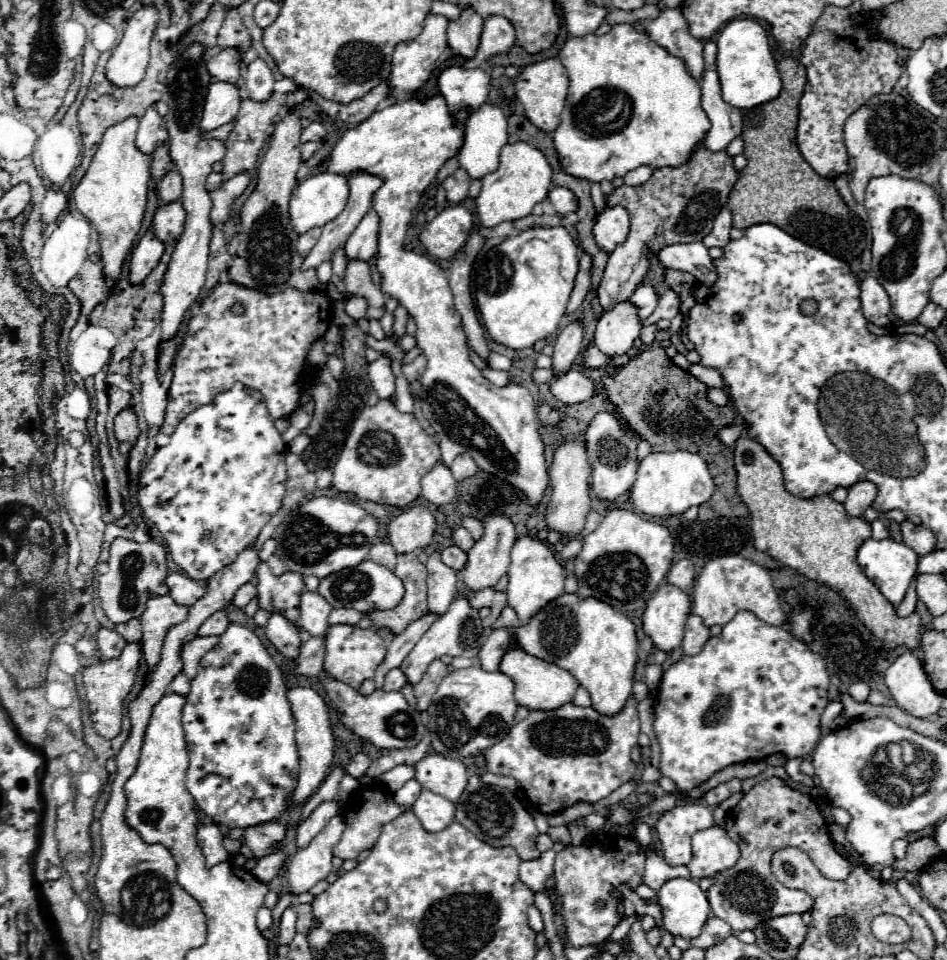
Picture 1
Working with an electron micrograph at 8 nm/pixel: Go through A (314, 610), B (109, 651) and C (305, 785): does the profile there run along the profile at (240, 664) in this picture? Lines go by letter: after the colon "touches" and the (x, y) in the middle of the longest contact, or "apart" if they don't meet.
A: apart
B: apart
C: touches (296, 746)

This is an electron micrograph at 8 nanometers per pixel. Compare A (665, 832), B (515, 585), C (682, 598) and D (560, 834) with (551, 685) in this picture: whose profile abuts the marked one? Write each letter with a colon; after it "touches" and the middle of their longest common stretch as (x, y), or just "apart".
A: apart
B: apart
C: apart
D: apart

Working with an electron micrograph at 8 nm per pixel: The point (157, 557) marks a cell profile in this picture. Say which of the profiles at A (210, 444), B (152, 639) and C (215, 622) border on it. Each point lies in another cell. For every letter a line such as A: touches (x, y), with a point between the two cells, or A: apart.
A: touches (166, 549)
B: touches (147, 602)
C: apart

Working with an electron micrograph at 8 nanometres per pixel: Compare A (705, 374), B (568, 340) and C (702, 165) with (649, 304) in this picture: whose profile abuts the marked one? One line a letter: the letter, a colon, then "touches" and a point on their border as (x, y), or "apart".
A: apart
B: apart
C: touches (634, 291)

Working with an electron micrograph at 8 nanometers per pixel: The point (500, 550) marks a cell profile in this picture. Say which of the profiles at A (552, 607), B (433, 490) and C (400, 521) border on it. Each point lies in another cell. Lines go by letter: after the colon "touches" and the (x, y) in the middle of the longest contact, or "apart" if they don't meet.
A: apart
B: apart
C: apart

